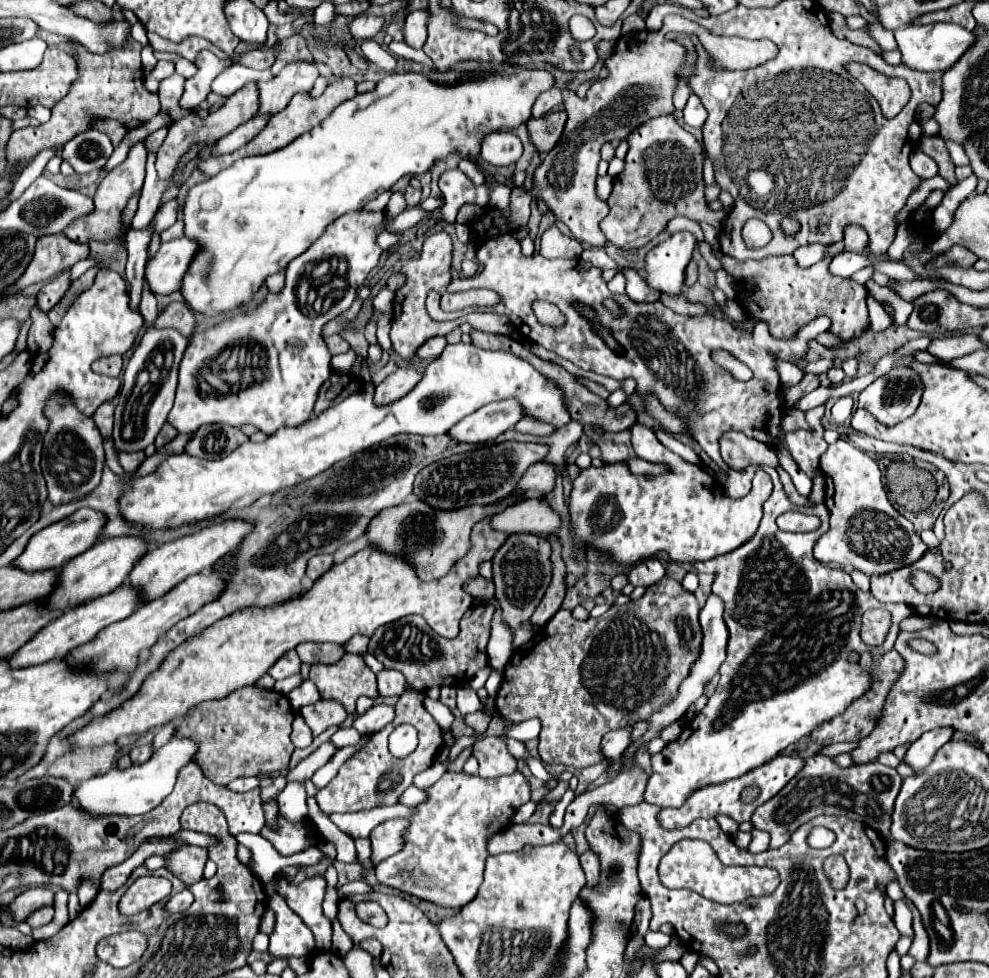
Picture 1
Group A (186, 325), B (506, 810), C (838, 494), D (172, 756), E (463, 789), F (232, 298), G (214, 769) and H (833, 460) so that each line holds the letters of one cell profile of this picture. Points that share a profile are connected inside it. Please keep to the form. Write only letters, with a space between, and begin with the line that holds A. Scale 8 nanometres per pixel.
A
B E
C H
D
F
G

